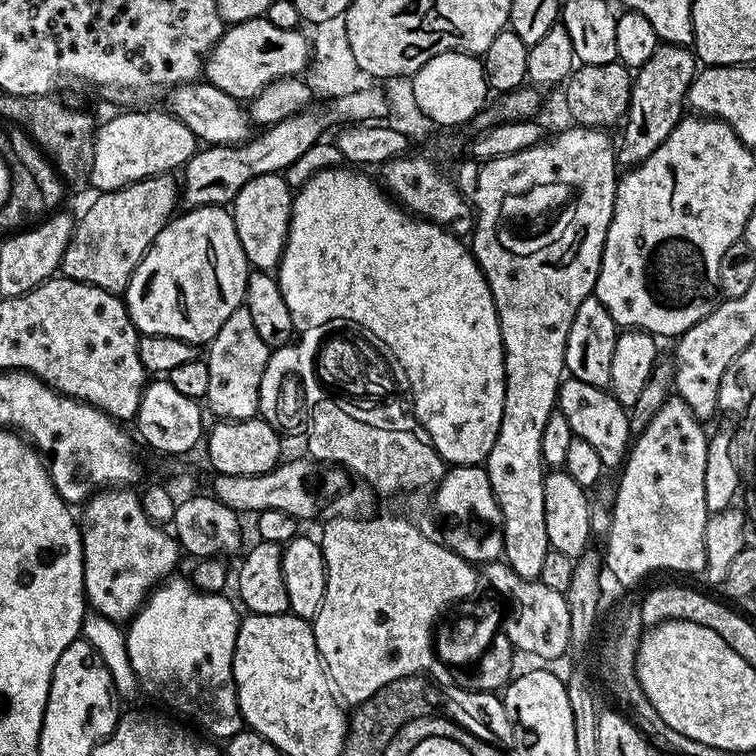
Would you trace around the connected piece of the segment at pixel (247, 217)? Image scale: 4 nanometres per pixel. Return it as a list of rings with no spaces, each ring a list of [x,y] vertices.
[[[262,174],[246,182],[246,186],[242,186],[242,190],[238,190],[232,199],[230,211],[238,230],[238,242],[242,242],[242,250],[253,269],[261,272],[279,269],[288,237],[293,195],[293,189],[284,181],[283,175]]]

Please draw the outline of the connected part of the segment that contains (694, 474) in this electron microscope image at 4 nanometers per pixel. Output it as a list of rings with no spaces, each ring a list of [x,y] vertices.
[[[669,395],[668,399],[662,402],[662,406],[654,414],[647,426],[631,441],[626,453],[626,459],[622,464],[622,471],[619,473],[620,485],[614,488],[614,499],[612,501],[612,521],[610,530],[606,537],[608,543],[608,554],[606,552],[606,568],[620,584],[636,584],[639,580],[647,578],[651,572],[700,572],[708,564],[708,544],[704,541],[704,535],[710,532],[710,513],[706,506],[706,486],[702,486],[706,473],[706,456],[709,442],[709,433],[704,433],[705,425],[692,411],[686,402],[678,395]]]

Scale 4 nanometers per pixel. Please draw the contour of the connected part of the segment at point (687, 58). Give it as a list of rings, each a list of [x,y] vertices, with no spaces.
[[[661,43],[660,47],[654,50],[654,54],[650,54],[650,62],[635,69],[628,115],[622,121],[624,133],[621,134],[620,140],[618,136],[616,150],[616,163],[621,169],[627,170],[641,164],[643,160],[650,158],[650,154],[654,154],[654,150],[658,150],[658,146],[662,146],[662,142],[666,142],[666,138],[670,138],[670,130],[674,130],[674,126],[678,126],[678,122],[685,115],[688,91],[697,71],[698,61],[691,47],[665,43]]]

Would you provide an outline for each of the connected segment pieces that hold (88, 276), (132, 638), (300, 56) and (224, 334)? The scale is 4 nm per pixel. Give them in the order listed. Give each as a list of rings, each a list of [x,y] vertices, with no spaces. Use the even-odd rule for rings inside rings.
[[[172,174],[151,176],[113,192],[99,193],[95,198],[75,221],[70,246],[62,254],[60,272],[69,280],[123,294],[146,250],[177,211],[178,180]]]
[[[176,574],[152,589],[151,596],[144,601],[126,628],[126,650],[130,652],[130,666],[134,666],[141,689],[149,692],[154,699],[161,700],[166,707],[181,712],[186,719],[193,720],[201,733],[220,742],[227,742],[246,728],[232,673],[234,646],[242,616],[236,613],[237,605],[232,605],[226,597],[219,592],[202,592],[191,579],[184,577],[183,580],[180,574]]]
[[[267,18],[243,20],[241,24],[225,27],[224,33],[220,35],[220,41],[213,46],[208,59],[204,61],[203,75],[207,83],[218,86],[218,90],[226,90],[226,94],[241,102],[251,102],[266,86],[287,76],[300,76],[309,67],[310,40],[305,33],[304,36],[302,33],[303,31],[294,28],[282,30]]]
[[[243,306],[234,310],[218,330],[218,334],[207,345],[206,359],[210,366],[210,390],[206,397],[207,411],[220,420],[251,420],[259,413],[259,387],[266,368],[270,349],[254,330],[250,322],[250,310]]]

